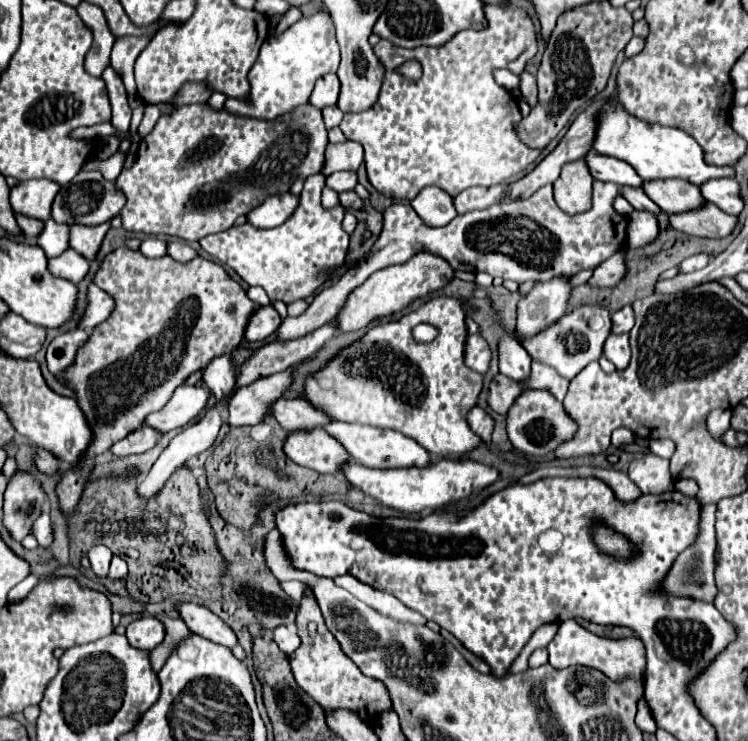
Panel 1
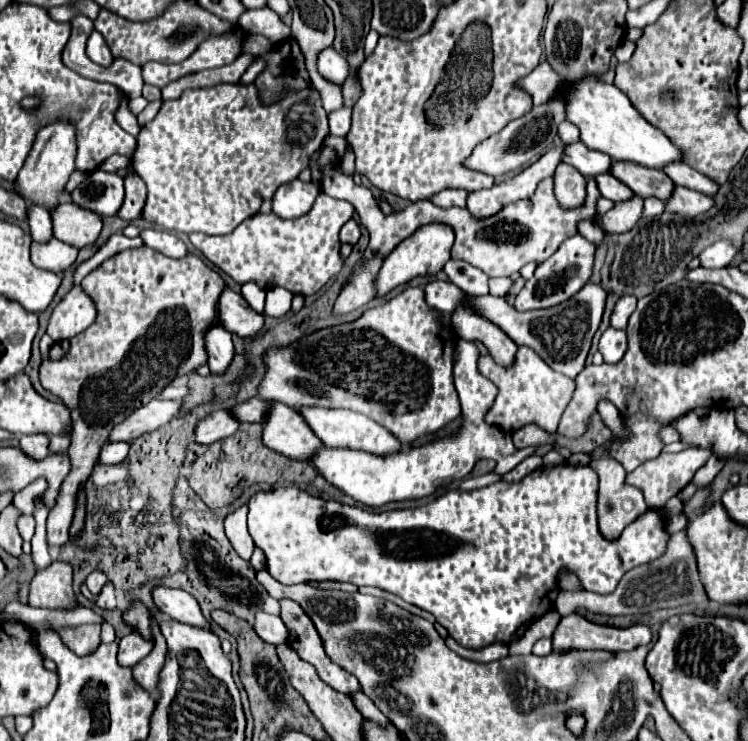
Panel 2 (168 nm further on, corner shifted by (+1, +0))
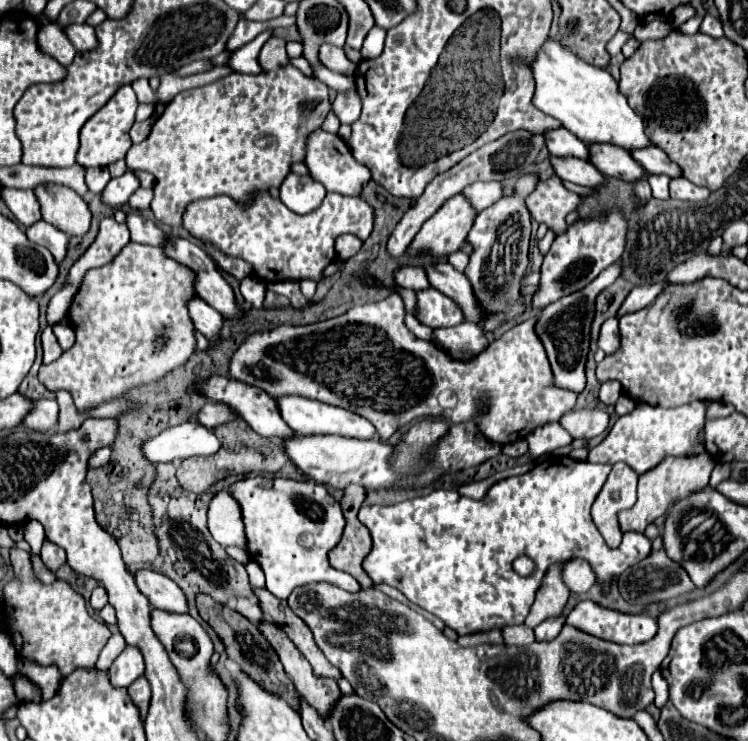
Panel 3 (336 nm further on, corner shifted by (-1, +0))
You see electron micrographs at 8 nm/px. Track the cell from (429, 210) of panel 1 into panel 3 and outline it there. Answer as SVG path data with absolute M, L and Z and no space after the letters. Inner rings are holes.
M476 182L464 188L462 196L472 204L476 212L480 212L488 208L488 204L494 204L498 198L502 198L502 186L500 182Z

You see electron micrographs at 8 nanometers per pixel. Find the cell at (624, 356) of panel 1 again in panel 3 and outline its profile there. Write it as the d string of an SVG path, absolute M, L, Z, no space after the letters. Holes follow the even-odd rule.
M608 318L608 320L602 324L598 346L600 346L600 348L606 352L606 354L612 354L612 352L616 352L616 348L620 348L618 318Z

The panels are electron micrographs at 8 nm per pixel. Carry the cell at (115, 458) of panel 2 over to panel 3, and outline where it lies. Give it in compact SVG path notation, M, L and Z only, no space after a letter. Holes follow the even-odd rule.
M102 448L102 450L96 450L94 456L90 458L90 466L96 468L96 466L104 466L108 464L108 460L112 458L112 448Z

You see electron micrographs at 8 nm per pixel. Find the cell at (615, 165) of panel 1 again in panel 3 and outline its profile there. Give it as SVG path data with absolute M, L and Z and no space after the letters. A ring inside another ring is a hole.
M566 128L560 130L548 130L546 134L546 144L548 144L548 152L552 156L558 158L580 158L580 160L590 160L590 152L588 152L588 144L584 144L582 140L578 140L576 136L572 136L572 132L568 132Z

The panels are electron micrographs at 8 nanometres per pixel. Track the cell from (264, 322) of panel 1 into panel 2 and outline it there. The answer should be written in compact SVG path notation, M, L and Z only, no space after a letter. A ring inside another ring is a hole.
M230 288L222 290L218 304L216 304L216 312L218 312L218 322L228 332L238 334L242 338L250 338L250 336L258 334L264 326L262 314L254 312L248 306L248 302Z

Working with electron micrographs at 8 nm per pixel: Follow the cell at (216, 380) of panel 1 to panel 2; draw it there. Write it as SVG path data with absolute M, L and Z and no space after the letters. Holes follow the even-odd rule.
M214 324L212 328L208 328L208 332L204 336L204 344L206 344L208 366L210 366L212 374L216 374L216 376L222 374L234 356L232 334L228 330L224 330L220 324Z

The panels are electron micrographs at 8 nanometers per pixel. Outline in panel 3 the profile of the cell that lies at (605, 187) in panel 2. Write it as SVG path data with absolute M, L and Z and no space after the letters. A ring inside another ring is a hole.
M550 158L554 172L568 182L580 184L580 186L590 186L598 188L606 184L606 176L602 176L592 162L584 162L578 158Z

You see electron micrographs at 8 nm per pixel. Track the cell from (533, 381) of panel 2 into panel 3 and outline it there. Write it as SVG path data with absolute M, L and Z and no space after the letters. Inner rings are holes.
M398 292L386 300L354 306L346 314L308 324L308 326L278 326L270 332L252 334L234 352L230 360L230 376L250 386L258 386L272 398L280 396L304 396L310 400L320 400L332 406L346 408L368 418L382 440L388 440L400 426L410 424L416 418L444 418L450 424L466 422L476 418L478 429L488 440L498 444L510 444L522 440L538 426L548 422L558 422L576 404L578 394L566 388L556 388L552 384L552 370L544 352L542 342L534 334L534 318L512 326L500 338L496 338L478 358L460 362L452 358L444 348L432 340L416 338L404 324L404 302ZM480 402L488 405L488 414L478 416Z

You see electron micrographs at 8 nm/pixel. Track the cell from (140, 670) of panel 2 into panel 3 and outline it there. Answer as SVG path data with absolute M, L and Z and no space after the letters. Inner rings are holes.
M140 676L140 680L134 680L128 688L128 694L132 698L132 702L140 708L140 714L142 714L142 720L146 718L146 712L148 712L148 704L150 704L150 684L144 676Z

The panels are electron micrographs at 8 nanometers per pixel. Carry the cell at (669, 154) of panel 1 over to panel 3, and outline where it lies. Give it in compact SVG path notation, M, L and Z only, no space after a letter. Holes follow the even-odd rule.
M546 40L532 64L532 72L536 80L534 106L560 120L566 130L586 144L616 144L628 152L652 146L644 132L642 118L628 106L626 96L618 90L618 82L604 68L596 68L580 60L558 40Z

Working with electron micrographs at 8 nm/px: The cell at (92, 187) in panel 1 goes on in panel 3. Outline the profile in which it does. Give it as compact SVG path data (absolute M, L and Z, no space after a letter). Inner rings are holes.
M128 170L124 176L112 178L112 180L108 182L108 186L102 190L100 198L102 198L102 202L104 202L106 206L122 208L138 186L140 186L140 184L138 184L138 178Z

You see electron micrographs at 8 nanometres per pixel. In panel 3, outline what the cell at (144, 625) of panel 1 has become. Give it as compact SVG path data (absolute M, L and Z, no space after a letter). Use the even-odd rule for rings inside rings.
M126 646L110 666L110 680L116 686L130 686L142 674L144 674L144 658L140 656L138 648Z

